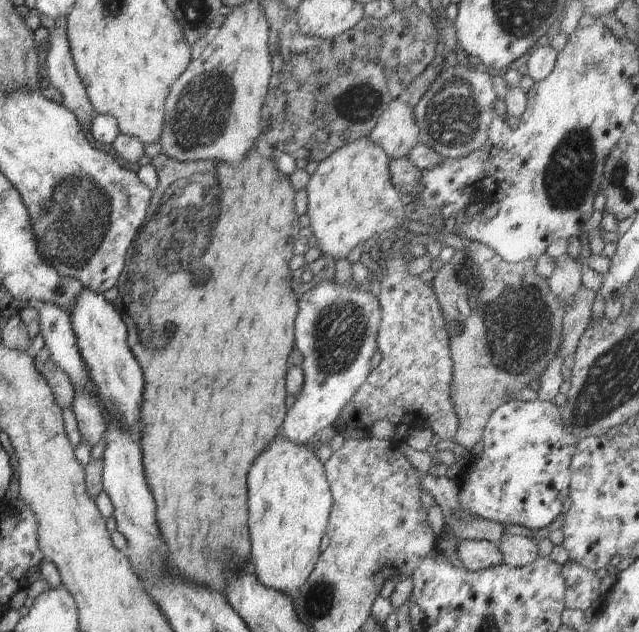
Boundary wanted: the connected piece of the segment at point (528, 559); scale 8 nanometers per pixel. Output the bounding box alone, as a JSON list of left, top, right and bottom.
[497,533,539,567]

